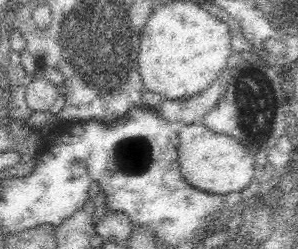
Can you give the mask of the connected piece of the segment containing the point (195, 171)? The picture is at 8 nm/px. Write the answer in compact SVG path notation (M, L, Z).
M185 125L178 134L178 162L182 178L195 189L213 195L227 195L233 191L242 192L253 180L254 160L247 149L226 135L213 133L201 125Z

